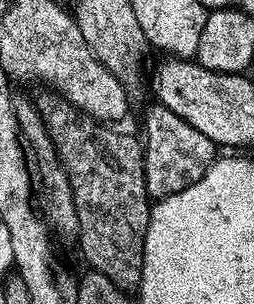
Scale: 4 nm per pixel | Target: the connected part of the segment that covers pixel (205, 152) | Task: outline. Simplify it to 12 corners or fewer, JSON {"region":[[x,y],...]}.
{"region":[[153,102],[145,185],[156,202],[199,182],[219,148]]}

